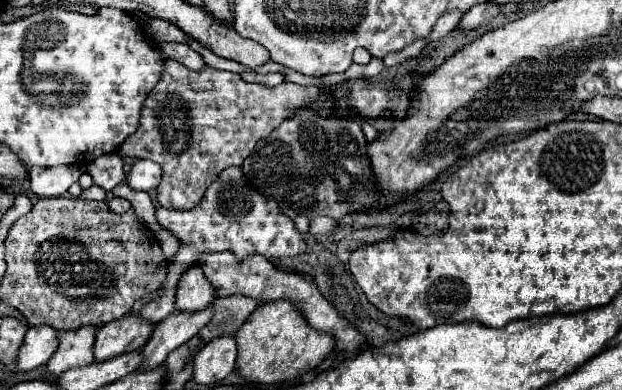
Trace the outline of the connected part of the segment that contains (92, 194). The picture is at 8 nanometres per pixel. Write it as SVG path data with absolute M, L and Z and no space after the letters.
M93 184L91 188L82 192L80 198L83 198L84 200L104 201L106 198L106 192L100 186Z

